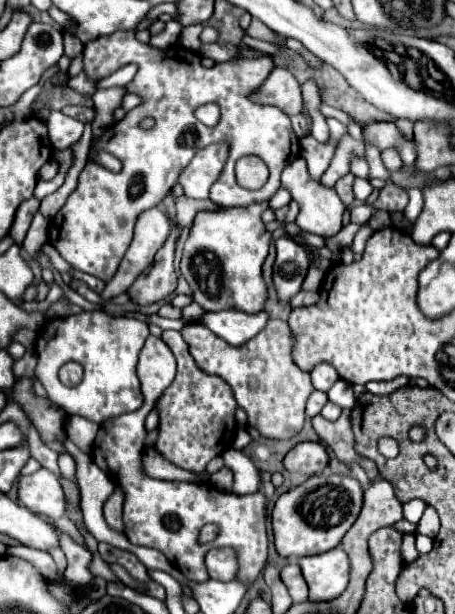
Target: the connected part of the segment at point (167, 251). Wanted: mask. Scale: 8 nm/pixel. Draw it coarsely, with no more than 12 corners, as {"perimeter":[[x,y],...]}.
{"perimeter":[[170,233],[152,267],[128,289],[136,305],[158,303],[176,291]]}

